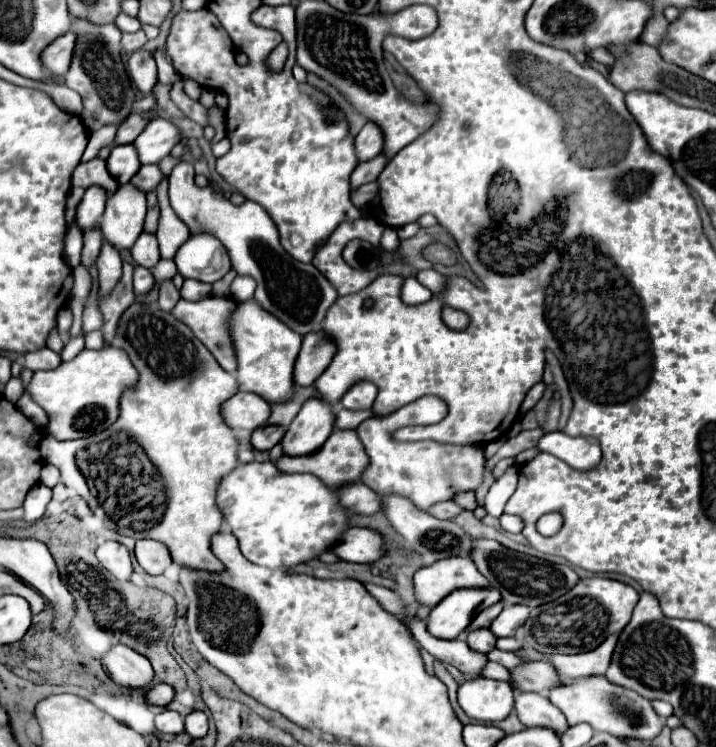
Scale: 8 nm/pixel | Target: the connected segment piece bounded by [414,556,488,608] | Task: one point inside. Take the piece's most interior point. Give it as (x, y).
(432, 583)

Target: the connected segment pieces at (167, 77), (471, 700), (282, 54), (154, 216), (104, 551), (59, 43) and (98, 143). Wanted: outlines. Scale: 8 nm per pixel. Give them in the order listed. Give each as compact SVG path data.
M156 50L154 52L154 58L156 58L156 64L158 64L158 82L166 82L166 84L174 84L180 74L174 70L172 62L166 58L166 54L162 50Z
M470 678L458 688L458 704L472 720L500 722L514 708L514 690L502 680Z
M284 41L281 42L268 56L267 67L274 72L280 71L285 64L288 53L287 44Z
M148 192L146 200L148 200L148 214L146 214L144 230L154 234L156 228L158 228L158 218L160 218L160 208L158 208L158 200L156 200L156 192Z
M104 542L102 546L98 546L96 550L96 558L100 560L100 564L118 580L130 580L132 574L132 562L130 562L130 554L126 550L126 546L118 544L118 542Z
M66 32L64 36L56 38L46 50L44 50L44 66L54 76L64 76L72 64L72 54L76 46L76 34Z
M110 124L110 126L100 126L96 130L90 132L90 142L86 146L86 152L82 156L82 162L88 162L92 158L98 156L98 152L102 150L102 146L112 146L114 144L114 136L116 136L116 128L118 124Z

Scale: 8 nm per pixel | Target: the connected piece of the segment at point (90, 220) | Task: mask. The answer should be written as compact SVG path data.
M90 186L86 190L86 194L76 210L76 222L80 224L82 230L98 226L98 220L106 208L106 200L108 200L108 194L102 186Z

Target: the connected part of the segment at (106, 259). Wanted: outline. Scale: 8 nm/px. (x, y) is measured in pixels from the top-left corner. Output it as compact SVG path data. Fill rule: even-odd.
M104 242L102 252L96 260L96 266L98 266L98 274L100 274L100 292L98 292L98 296L104 298L106 294L112 292L112 288L116 286L116 282L122 276L122 260L120 260L118 250L110 248L110 244Z

